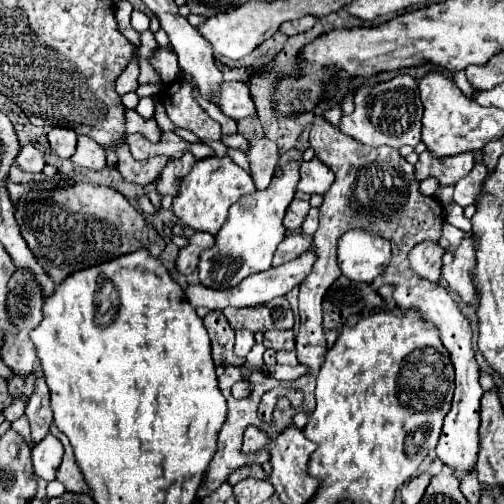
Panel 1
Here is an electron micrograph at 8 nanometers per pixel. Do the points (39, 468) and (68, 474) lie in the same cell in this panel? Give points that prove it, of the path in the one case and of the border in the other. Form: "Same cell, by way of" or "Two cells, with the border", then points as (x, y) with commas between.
Two cells, with the border (49, 433), (54, 434), (54, 436), (56, 436), (62, 442), (64, 448), (62, 463), (59, 465), (58, 471), (55, 475), (55, 479)

